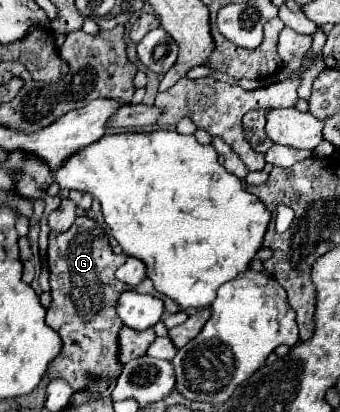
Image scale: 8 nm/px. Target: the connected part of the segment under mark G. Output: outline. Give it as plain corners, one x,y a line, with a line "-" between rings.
76,217
74,225
64,233
50,233
48,237
48,269
50,269
50,287
52,287
52,303
46,311
46,323
60,333
62,337
62,353
60,357
50,365
48,377
50,379
64,379
72,391
86,391
86,387
94,379
112,379
116,381
122,371
122,363
118,359
120,345
118,345
118,331
124,327
124,323
116,315
116,301
120,293
126,289
124,283
116,281
114,273
116,269
126,261
126,255
114,255
108,237
104,235
102,227
86,217

